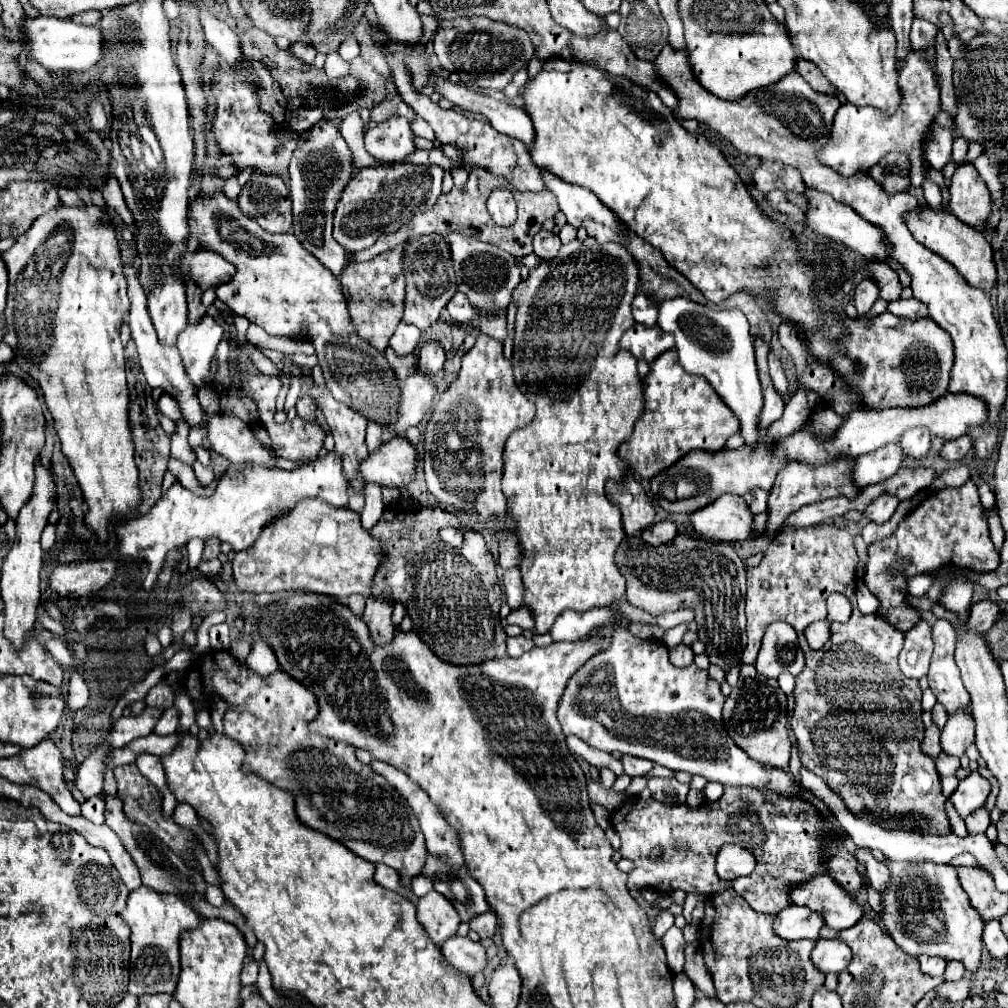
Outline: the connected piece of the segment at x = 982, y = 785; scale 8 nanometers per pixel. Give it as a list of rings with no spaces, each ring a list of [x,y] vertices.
[[[973,772],[971,776],[967,776],[965,780],[959,782],[959,788],[955,790],[955,794],[949,800],[955,804],[961,818],[967,818],[971,812],[975,812],[977,808],[981,808],[985,804],[989,792],[991,792],[989,780],[979,776],[977,772]]]

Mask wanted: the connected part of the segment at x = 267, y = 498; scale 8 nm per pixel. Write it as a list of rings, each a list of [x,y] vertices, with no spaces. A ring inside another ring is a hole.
[[[327,452],[323,458],[317,458],[293,472],[237,464],[229,470],[227,476],[219,480],[213,496],[199,498],[181,484],[173,484],[167,492],[163,492],[163,496],[151,506],[147,514],[137,514],[117,524],[117,554],[147,564],[147,578],[144,578],[142,588],[149,590],[157,584],[157,578],[167,562],[167,552],[187,546],[191,538],[215,538],[231,544],[231,548],[239,552],[251,546],[269,522],[281,514],[289,514],[289,510],[293,510],[299,500],[321,498],[337,508],[345,508],[349,500],[347,490],[349,482],[341,468],[341,456],[335,452]]]

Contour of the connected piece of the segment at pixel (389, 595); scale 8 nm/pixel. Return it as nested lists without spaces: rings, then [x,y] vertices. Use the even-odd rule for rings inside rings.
[[[423,506],[423,508],[419,508],[417,512],[403,512],[403,510],[397,510],[397,508],[385,510],[383,516],[379,518],[379,522],[371,528],[371,536],[377,538],[377,540],[381,540],[383,550],[385,550],[385,560],[383,560],[383,564],[381,564],[381,568],[379,568],[379,572],[377,572],[377,576],[375,576],[375,582],[373,582],[373,596],[375,596],[375,598],[385,598],[385,600],[389,600],[389,602],[401,602],[401,604],[405,606],[407,614],[411,616],[413,626],[415,626],[415,632],[419,634],[419,638],[421,638],[443,662],[449,662],[449,664],[455,664],[455,666],[461,666],[461,664],[463,664],[463,666],[471,666],[471,664],[479,664],[479,662],[483,662],[483,660],[487,662],[487,660],[493,660],[493,658],[503,658],[503,656],[507,656],[505,640],[503,640],[503,638],[507,638],[507,636],[505,636],[505,632],[503,632],[503,628],[501,628],[501,620],[499,620],[499,608],[501,608],[501,596],[503,596],[503,592],[501,592],[499,580],[497,580],[497,564],[495,564],[495,560],[493,560],[489,548],[485,546],[483,536],[481,536],[479,532],[475,532],[475,530],[469,530],[469,528],[465,530],[465,546],[461,546],[461,548],[457,548],[457,550],[449,550],[449,548],[439,540],[439,530],[441,530],[441,526],[447,526],[447,524],[465,530],[465,526],[459,526],[459,522],[455,520],[455,514],[443,512],[441,508]]]

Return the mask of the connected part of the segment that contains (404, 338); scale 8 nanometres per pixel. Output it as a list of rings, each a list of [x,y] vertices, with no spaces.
[[[401,322],[389,342],[389,346],[395,350],[397,356],[405,356],[405,354],[411,354],[417,344],[421,340],[421,332],[417,326],[413,324],[407,324],[407,322]]]

